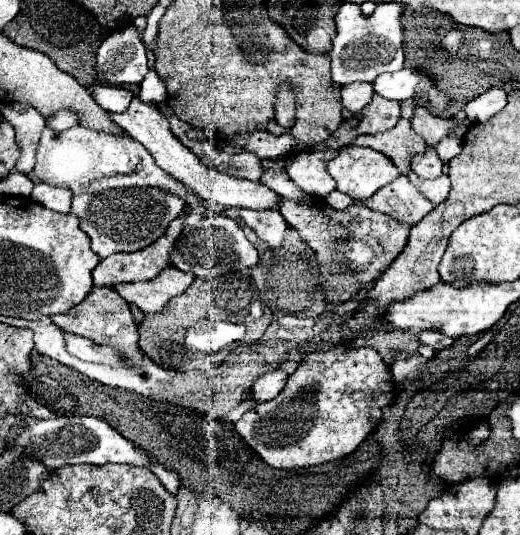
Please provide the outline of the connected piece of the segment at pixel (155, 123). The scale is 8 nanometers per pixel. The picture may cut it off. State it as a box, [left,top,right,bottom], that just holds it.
[111,96,279,210]

